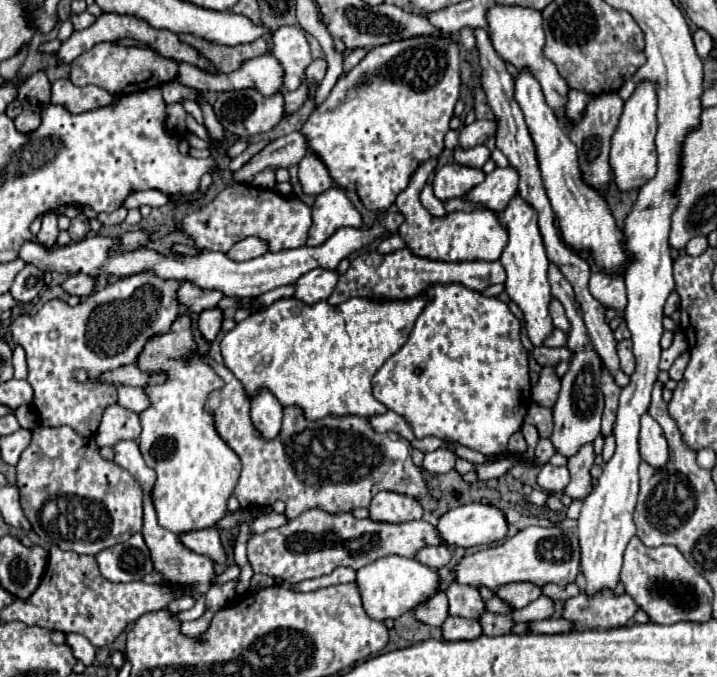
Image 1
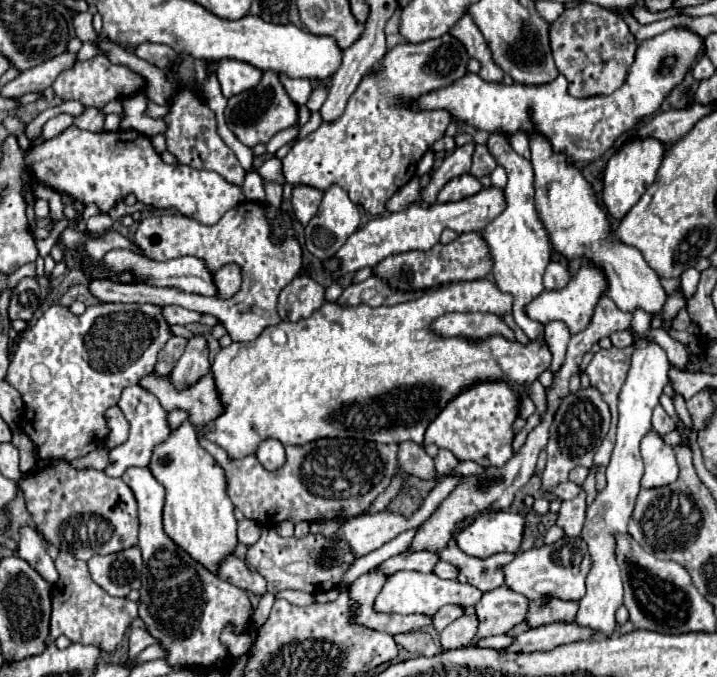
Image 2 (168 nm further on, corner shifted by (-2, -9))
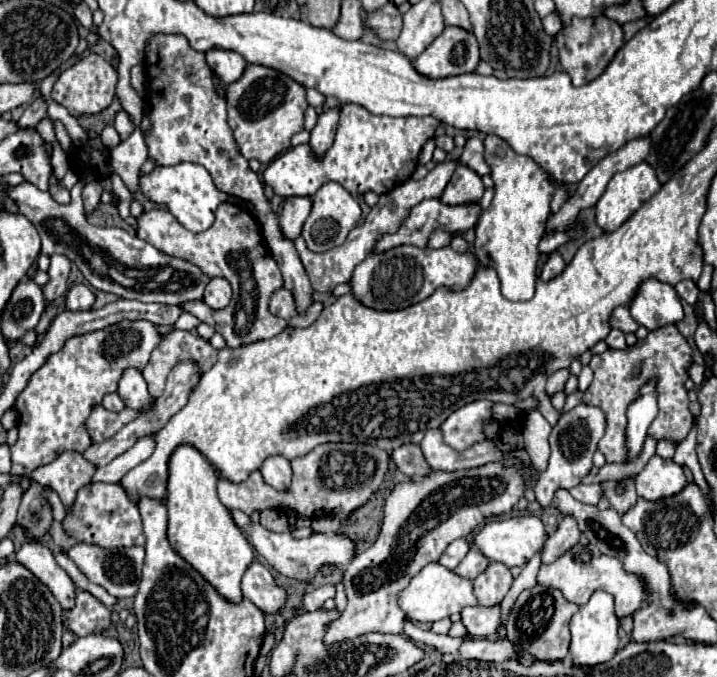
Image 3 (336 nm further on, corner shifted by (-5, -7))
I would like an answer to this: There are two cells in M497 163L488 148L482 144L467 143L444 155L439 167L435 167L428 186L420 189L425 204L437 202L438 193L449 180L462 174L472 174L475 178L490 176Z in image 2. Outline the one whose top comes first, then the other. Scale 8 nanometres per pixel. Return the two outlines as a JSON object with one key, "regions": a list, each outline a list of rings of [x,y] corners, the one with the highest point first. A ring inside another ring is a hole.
{"regions":[[[[467,143],[444,155],[439,167],[433,169],[428,186],[420,189],[420,196],[425,204],[437,202],[438,193],[449,180],[462,174],[469,174],[474,147],[474,143]]],[[[475,144],[469,174],[479,179],[483,176],[490,176],[496,167],[496,159],[490,154],[488,148],[482,144]]]]}

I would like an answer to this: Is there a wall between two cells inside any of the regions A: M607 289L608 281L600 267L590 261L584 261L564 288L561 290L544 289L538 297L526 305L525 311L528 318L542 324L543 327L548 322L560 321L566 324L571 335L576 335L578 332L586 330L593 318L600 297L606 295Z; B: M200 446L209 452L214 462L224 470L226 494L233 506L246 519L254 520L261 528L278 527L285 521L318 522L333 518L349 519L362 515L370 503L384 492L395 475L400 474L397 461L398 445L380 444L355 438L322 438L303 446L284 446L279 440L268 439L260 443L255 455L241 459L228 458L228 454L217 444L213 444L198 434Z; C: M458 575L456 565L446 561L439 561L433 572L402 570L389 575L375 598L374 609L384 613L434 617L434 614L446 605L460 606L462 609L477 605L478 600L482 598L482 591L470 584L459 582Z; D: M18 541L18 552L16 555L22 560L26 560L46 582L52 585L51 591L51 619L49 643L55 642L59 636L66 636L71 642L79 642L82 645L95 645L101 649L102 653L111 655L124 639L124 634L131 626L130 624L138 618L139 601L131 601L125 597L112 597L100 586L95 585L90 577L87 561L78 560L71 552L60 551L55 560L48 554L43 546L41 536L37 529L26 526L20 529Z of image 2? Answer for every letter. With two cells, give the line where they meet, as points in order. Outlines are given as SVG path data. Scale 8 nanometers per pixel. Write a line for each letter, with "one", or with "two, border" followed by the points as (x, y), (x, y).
A: one
B: two, border (285, 447), (285, 461), (275, 470), (266, 469), (256, 459), (255, 454)
C: two, border (433, 573), (442, 578), (457, 579)
D: two, border (54, 560), (58, 579), (53, 585)

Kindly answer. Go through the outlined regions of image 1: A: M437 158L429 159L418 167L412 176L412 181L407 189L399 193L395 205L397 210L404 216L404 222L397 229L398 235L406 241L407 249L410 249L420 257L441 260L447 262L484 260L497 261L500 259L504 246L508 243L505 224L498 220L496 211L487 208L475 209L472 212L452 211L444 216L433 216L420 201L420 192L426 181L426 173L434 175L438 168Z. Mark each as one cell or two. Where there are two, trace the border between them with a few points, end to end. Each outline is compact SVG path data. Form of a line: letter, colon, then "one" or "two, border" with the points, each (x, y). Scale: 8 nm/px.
A: one

